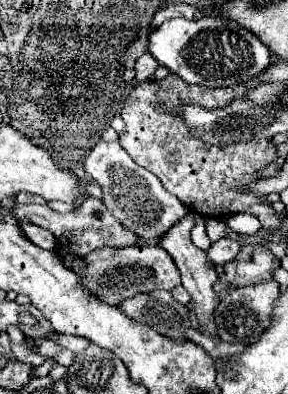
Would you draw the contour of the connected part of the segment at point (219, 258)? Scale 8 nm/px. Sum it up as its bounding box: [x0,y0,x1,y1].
[207,237,243,265]

